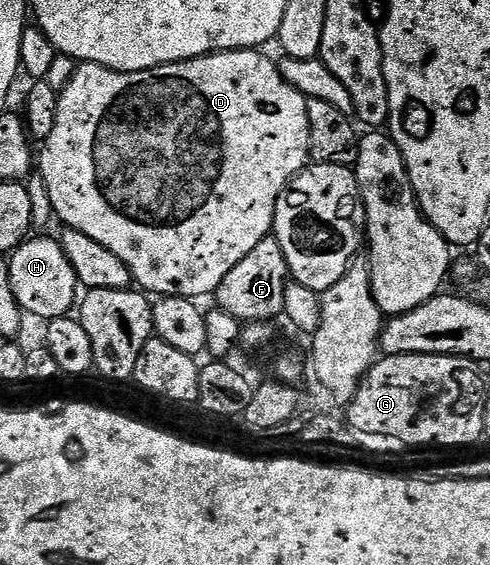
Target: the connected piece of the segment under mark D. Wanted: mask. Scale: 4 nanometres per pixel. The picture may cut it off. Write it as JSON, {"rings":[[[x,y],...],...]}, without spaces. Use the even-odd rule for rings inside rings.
{"rings":[[[219,49],[210,55],[186,59],[154,67],[148,71],[114,71],[96,63],[79,63],[69,85],[59,92],[57,125],[53,133],[42,144],[43,152],[37,155],[37,171],[43,174],[47,186],[47,199],[59,214],[64,228],[85,233],[97,245],[105,245],[109,253],[117,253],[131,270],[131,278],[144,292],[155,297],[171,296],[194,301],[214,296],[216,289],[229,277],[229,269],[261,241],[272,234],[275,225],[275,203],[287,184],[308,166],[311,159],[311,134],[307,99],[293,85],[289,85],[286,74],[259,49]]]}

